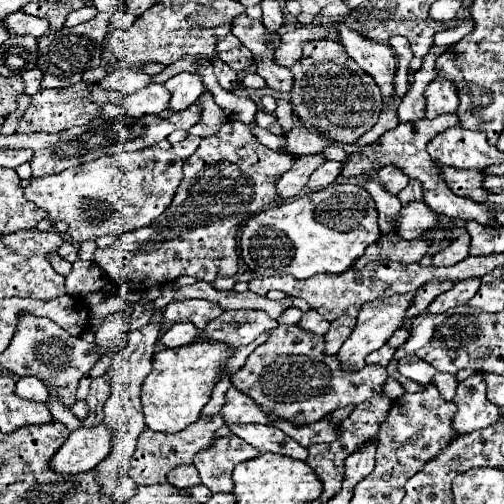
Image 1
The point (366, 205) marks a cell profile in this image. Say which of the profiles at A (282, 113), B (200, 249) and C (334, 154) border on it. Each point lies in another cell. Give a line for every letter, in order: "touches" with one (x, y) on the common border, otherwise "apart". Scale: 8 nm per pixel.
A: apart
B: touches (246, 222)
C: apart

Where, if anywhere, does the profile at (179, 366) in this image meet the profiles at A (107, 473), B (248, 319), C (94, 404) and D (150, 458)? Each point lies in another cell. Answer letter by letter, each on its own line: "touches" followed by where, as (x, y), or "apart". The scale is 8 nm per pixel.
A: touches (140, 392)
B: touches (218, 341)
C: apart
D: touches (174, 432)

